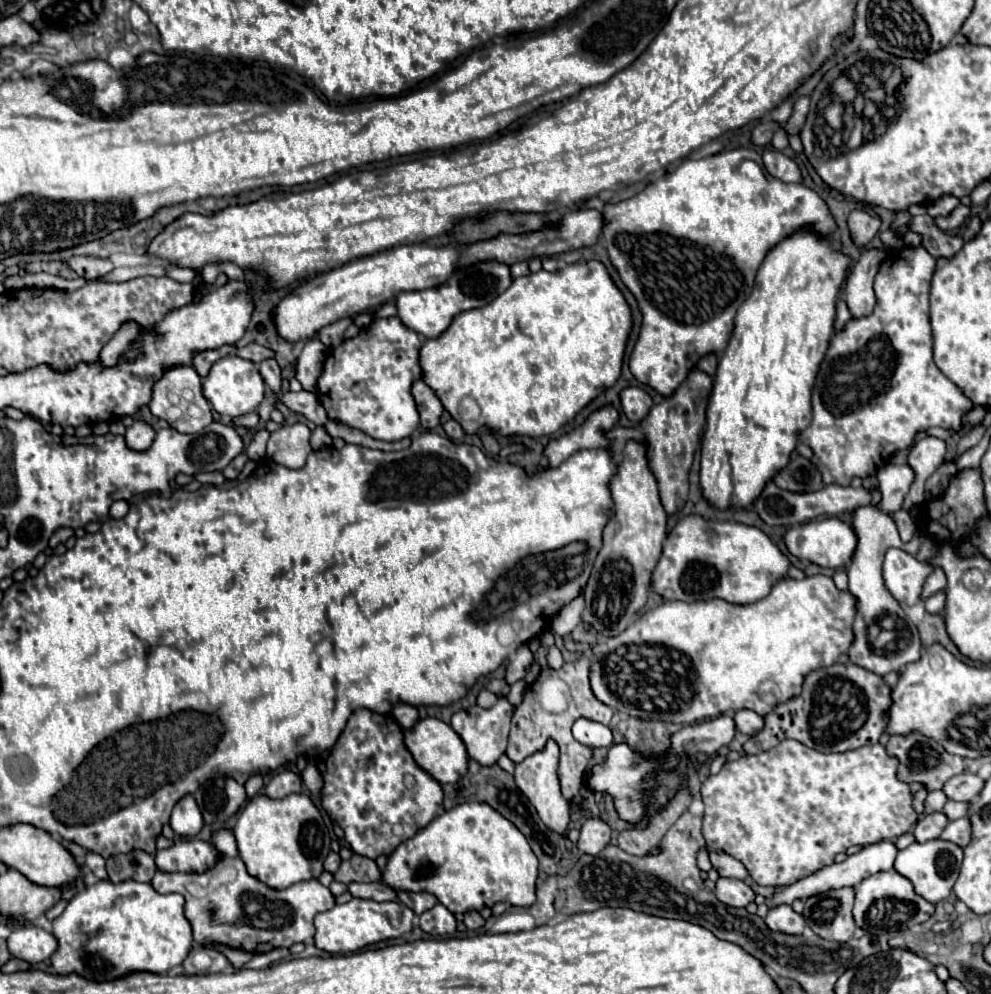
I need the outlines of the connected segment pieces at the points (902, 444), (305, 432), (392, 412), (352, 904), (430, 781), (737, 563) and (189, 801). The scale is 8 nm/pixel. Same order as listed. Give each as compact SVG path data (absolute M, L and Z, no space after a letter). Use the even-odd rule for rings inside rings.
M924 246L896 248L882 262L876 280L876 306L868 318L852 318L848 326L834 334L830 348L820 364L816 384L812 390L812 424L800 434L800 440L814 452L812 462L820 466L820 474L826 484L846 486L854 476L864 478L876 472L890 456L912 444L914 436L930 426L960 432L964 428L962 418L974 408L974 402L948 380L932 360L932 328L928 312L930 280L936 270L936 260Z
M284 424L270 434L268 458L288 466L300 468L310 452L310 430L304 424Z
M398 316L376 318L354 338L342 340L332 348L318 378L318 398L326 408L328 420L338 420L358 428L376 440L408 438L418 426L420 416L410 386L420 380L422 338L402 324Z
M352 898L346 904L338 904L332 910L320 912L314 920L316 924L316 948L330 954L350 954L358 952L370 944L400 938L412 930L414 912L400 902L374 902Z
M356 708L348 718L346 728L340 734L340 742L332 746L320 760L318 768L324 776L322 786L322 806L324 810L342 826L346 842L352 846L354 854L366 856L376 860L382 854L392 854L402 840L412 838L420 826L426 826L442 808L442 786L436 782L426 770L422 770L410 750L404 746L404 734L394 716L390 714L376 714L366 708ZM408 776L414 778L414 784L408 784Z
M700 516L678 520L664 542L660 562L652 574L652 590L664 600L722 598L732 604L752 604L764 598L790 568L790 560L758 528L740 522L712 522Z
M188 794L184 796L172 810L172 816L170 816L170 826L174 830L174 834L178 836L196 836L202 826L204 826L204 820L202 820L202 814L200 814L200 808L196 804L196 800Z

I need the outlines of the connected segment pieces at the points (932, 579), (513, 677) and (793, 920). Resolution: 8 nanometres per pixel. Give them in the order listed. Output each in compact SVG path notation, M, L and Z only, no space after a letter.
M934 566L934 572L928 576L928 582L924 584L922 600L926 600L930 594L934 594L938 590L944 590L944 588L946 588L946 574L944 574L942 566Z
M522 646L522 648L518 650L518 654L512 658L512 662L510 662L508 670L506 670L506 680L508 680L508 684L514 684L514 682L522 680L532 664L534 664L534 654L530 652L528 646Z
M788 904L770 908L766 916L766 924L770 930L780 930L784 934L802 934L802 930L806 928L806 920L802 918L802 914L794 912L792 906Z

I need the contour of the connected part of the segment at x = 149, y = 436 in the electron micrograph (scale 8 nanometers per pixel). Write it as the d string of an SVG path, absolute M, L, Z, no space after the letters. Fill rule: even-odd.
M136 420L128 430L126 430L126 444L130 450L136 450L136 452L144 452L152 446L154 442L154 430L152 426L148 426L146 422L140 422Z

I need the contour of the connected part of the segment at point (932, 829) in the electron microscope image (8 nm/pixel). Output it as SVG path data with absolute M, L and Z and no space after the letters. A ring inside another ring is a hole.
M932 812L932 814L926 814L918 820L916 828L914 828L914 836L918 842L926 842L926 840L934 840L934 838L940 838L942 830L946 828L948 824L948 818L944 812Z

